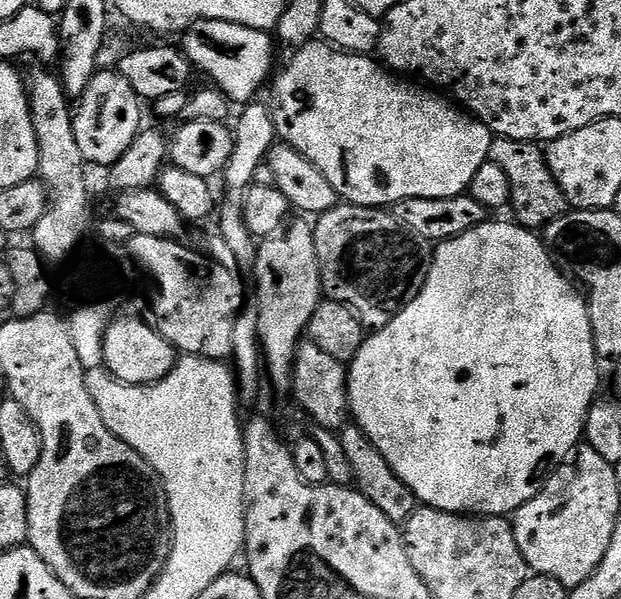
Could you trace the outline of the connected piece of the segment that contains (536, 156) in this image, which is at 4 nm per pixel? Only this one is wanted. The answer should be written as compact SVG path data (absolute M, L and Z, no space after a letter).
M501 136L493 139L490 146L489 160L494 162L507 175L510 181L510 212L513 212L515 223L524 228L542 230L550 222L562 218L570 210L558 178L550 174L550 166L544 157L545 149L539 143L530 140L511 140Z

